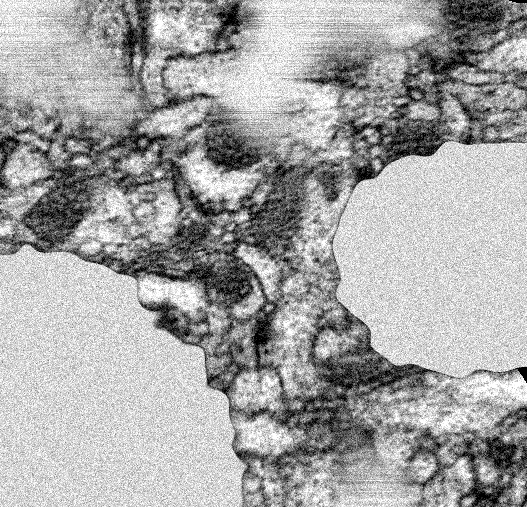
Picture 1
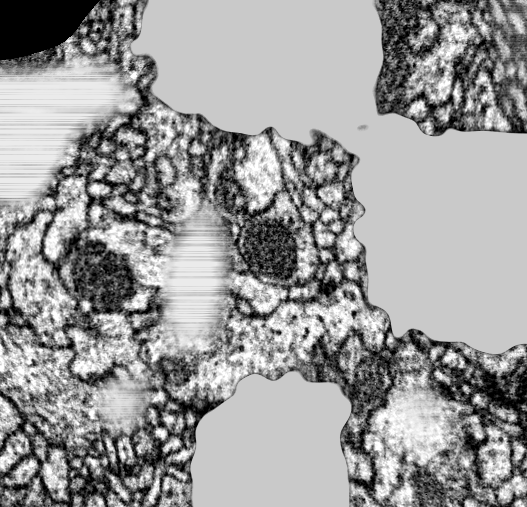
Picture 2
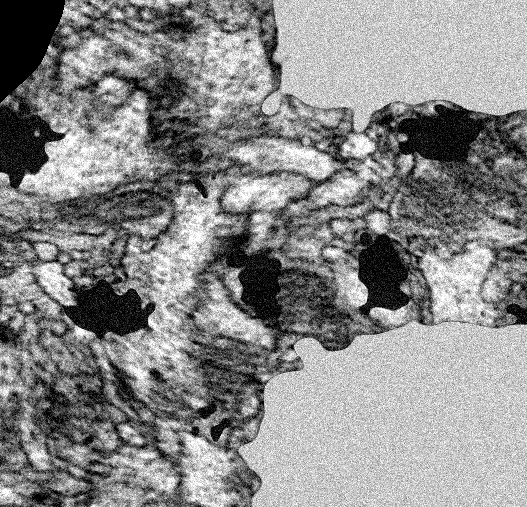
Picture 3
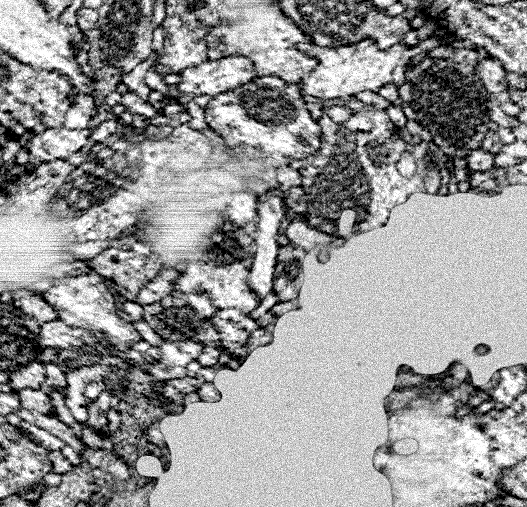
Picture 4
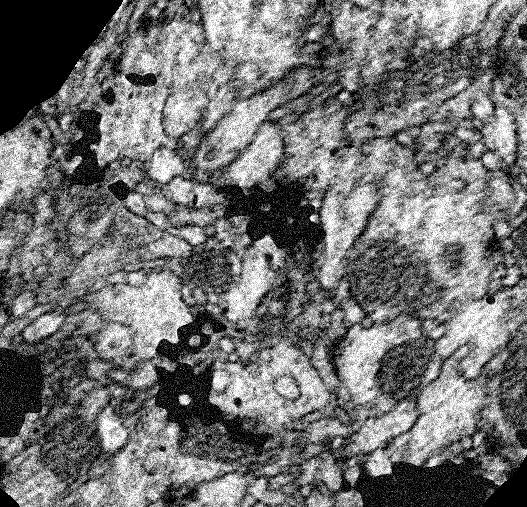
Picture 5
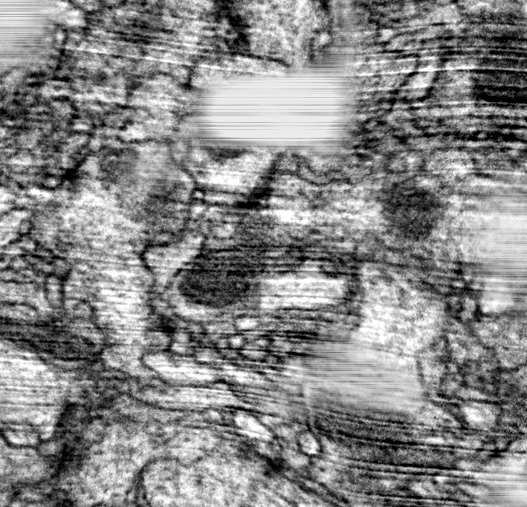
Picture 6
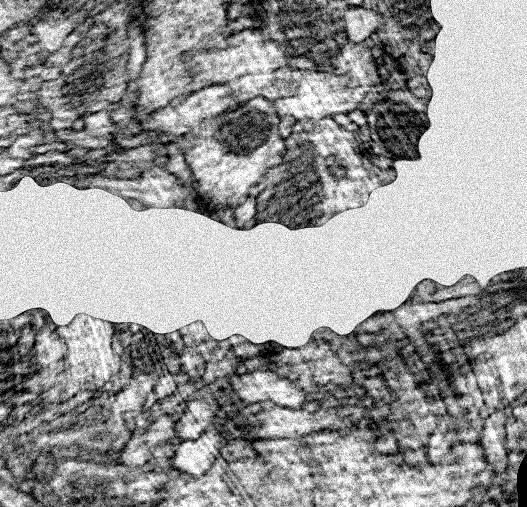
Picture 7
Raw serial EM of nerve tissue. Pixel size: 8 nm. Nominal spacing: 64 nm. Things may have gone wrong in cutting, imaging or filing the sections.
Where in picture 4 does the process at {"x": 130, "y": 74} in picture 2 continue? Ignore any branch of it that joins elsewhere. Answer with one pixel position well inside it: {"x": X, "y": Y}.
{"x": 59, "y": 143}

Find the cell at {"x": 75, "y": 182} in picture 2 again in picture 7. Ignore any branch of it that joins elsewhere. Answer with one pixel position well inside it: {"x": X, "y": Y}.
{"x": 210, "y": 102}

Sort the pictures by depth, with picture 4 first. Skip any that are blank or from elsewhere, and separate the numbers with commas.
4, 7, 5, 1, 3, 6, 2

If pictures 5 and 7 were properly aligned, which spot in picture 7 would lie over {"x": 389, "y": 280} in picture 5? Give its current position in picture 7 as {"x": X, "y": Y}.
{"x": 289, "y": 195}

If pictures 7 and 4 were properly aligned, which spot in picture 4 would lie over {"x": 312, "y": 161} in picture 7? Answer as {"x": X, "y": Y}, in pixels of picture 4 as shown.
{"x": 351, "y": 150}

